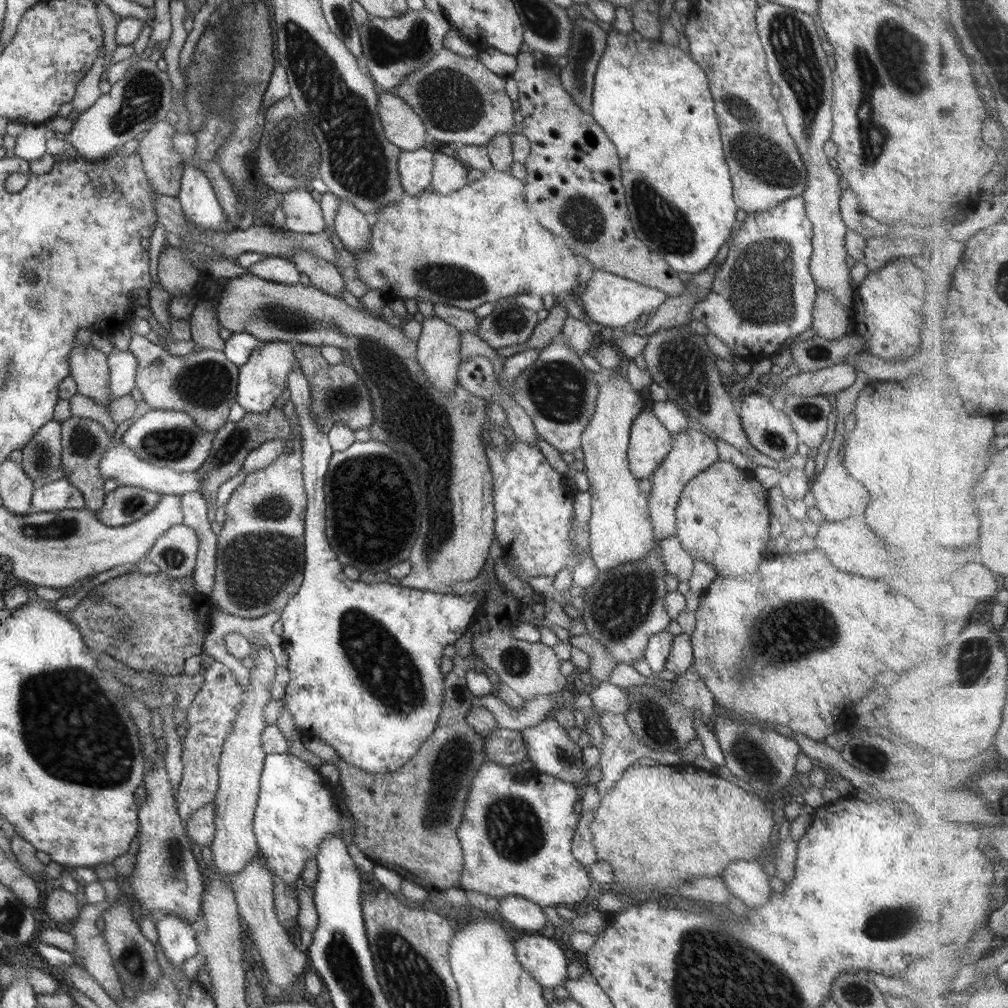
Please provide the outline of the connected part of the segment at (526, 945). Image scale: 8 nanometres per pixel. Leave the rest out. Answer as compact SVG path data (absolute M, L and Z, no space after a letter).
M524 936L516 940L519 963L533 976L542 988L564 987L568 960L560 946L544 936Z

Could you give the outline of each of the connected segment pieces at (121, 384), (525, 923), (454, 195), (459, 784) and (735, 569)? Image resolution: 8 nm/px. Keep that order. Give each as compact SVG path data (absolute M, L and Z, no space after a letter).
M114 350L108 355L108 366L110 368L110 402L131 394L136 381L136 369L138 359L134 353L129 351Z
M504 897L500 899L497 911L506 921L522 930L540 930L548 926L544 909L524 897Z
M495 169L487 170L483 173L480 180L468 183L466 186L458 189L456 192L440 193L431 189L424 191L422 194L414 197L405 194L403 200L393 202L392 204L381 208L376 214L378 215L378 222L372 226L371 246L362 252L362 255L355 257L358 261L358 276L363 282L366 282L370 288L378 289L383 298L389 300L396 298L404 300L405 298L425 298L427 302L432 304L446 303L451 304L459 309L467 311L474 311L484 302L497 302L502 298L515 297L519 294L540 295L546 294L563 294L564 292L572 294L578 289L580 283L578 282L578 261L576 255L564 244L563 240L556 236L552 231L549 231L536 219L535 212L529 207L525 196L522 194L525 188L523 180L513 177L510 172L502 173Z
M472 654L464 658L456 655L452 659L454 669L445 675L445 697L442 705L442 714L438 719L434 732L418 749L418 752L396 772L386 774L368 774L365 770L356 768L344 760L322 761L311 753L302 741L302 730L296 726L285 700L280 699L279 718L275 722L289 744L289 753L305 763L318 769L324 763L334 763L340 773L340 784L347 794L345 806L356 819L356 835L353 837L356 846L374 863L379 871L385 869L396 872L401 879L414 882L428 892L446 891L450 888L460 888L460 875L463 870L463 853L461 841L458 838L459 825L462 824L463 812L470 794L471 784L478 774L478 769L484 764L485 738L470 724L467 723L468 713L479 705L479 698L468 688L466 673L470 669L482 669L490 672L484 661Z
M718 460L690 479L676 508L676 530L682 548L694 560L708 562L719 576L750 576L766 559L770 540L768 490L756 477L729 461Z

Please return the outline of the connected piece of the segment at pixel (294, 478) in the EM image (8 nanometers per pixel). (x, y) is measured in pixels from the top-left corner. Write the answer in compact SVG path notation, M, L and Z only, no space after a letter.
M296 448L296 452L284 453L284 462L279 457L276 462L269 464L267 467L252 471L246 475L242 484L236 488L232 493L230 501L225 505L226 518L223 522L223 527L217 538L217 553L216 553L216 574L214 579L214 586L208 599L217 605L219 610L232 616L239 616L240 618L258 618L264 616L269 612L279 610L281 613L283 608L290 602L291 597L298 594L299 588L304 580L304 571L306 566L306 551L305 551L305 517L306 508L308 505L308 498L305 489L305 482L303 479L303 451Z

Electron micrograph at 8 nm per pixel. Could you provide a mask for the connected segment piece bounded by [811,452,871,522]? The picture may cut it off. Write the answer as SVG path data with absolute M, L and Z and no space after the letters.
M836 452L830 454L828 464L825 465L822 472L814 476L811 490L815 496L814 507L820 510L820 513L828 522L838 522L838 520L850 518L854 514L864 514L866 504L870 503L871 496L869 490L859 480L854 480L846 472L846 468L838 462Z

